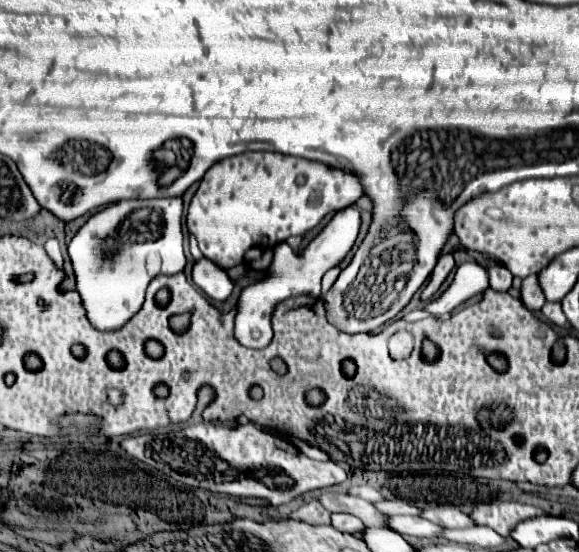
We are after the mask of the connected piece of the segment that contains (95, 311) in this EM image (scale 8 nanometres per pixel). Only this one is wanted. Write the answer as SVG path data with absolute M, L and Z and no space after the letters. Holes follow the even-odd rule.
M181 198L129 199L107 206L101 212L93 214L69 242L69 258L77 276L77 290L83 298L87 318L97 330L115 330L121 328L143 304L145 288L157 274L177 274L185 268L187 258L183 254L183 234L181 234ZM159 208L163 212L163 236L159 240L147 240L144 243L125 242L114 250L107 248L107 238L118 239L115 234L125 218L136 209ZM169 220L175 224L169 224ZM175 232L175 236L173 236ZM177 240L177 244L173 244Z

